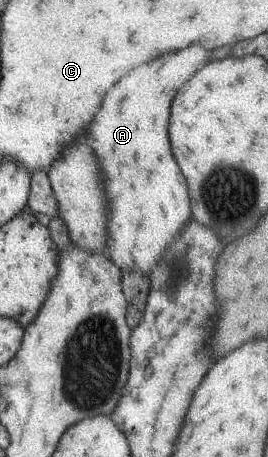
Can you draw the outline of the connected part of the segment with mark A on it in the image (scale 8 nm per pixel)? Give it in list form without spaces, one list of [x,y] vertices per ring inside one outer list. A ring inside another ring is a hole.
[[[194,44],[194,46],[185,46],[183,49],[162,54],[154,60],[149,60],[146,64],[140,64],[136,68],[132,68],[126,76],[122,76],[122,80],[118,80],[112,88],[108,88],[108,92],[104,94],[104,100],[102,104],[98,106],[98,112],[94,114],[90,126],[88,126],[88,146],[92,148],[100,168],[102,168],[102,182],[104,182],[104,190],[106,190],[106,198],[110,200],[108,202],[108,210],[106,210],[106,257],[120,270],[120,272],[136,272],[142,273],[144,276],[148,276],[151,266],[155,264],[157,258],[163,253],[163,250],[167,247],[168,243],[172,242],[176,233],[180,230],[180,227],[184,227],[191,216],[189,196],[186,190],[186,179],[181,173],[180,167],[177,165],[173,154],[171,153],[170,141],[168,138],[168,123],[169,123],[169,108],[171,107],[171,100],[174,98],[178,87],[188,80],[199,68],[202,68],[208,61],[209,51],[200,44]]]

